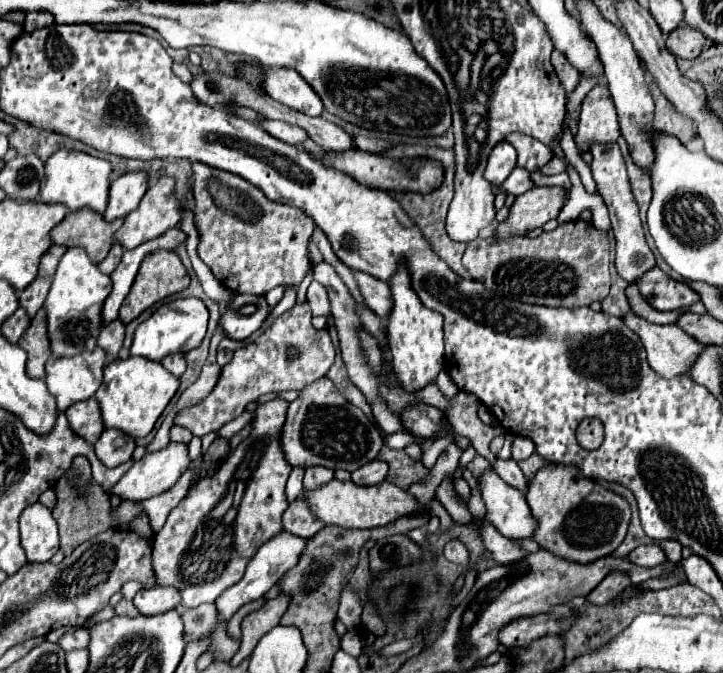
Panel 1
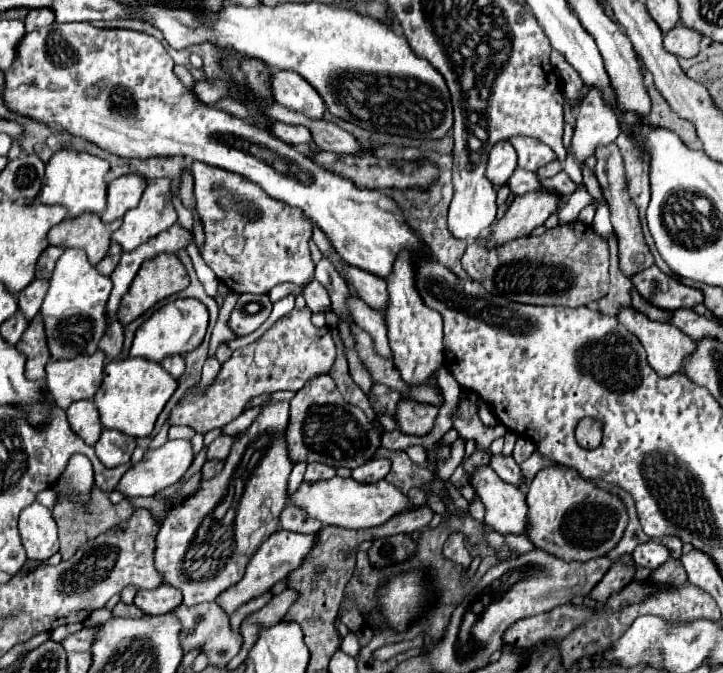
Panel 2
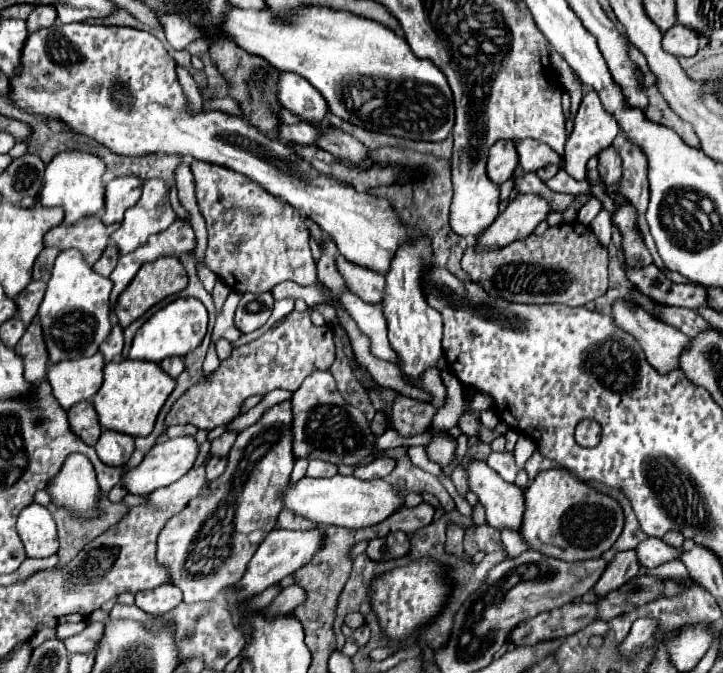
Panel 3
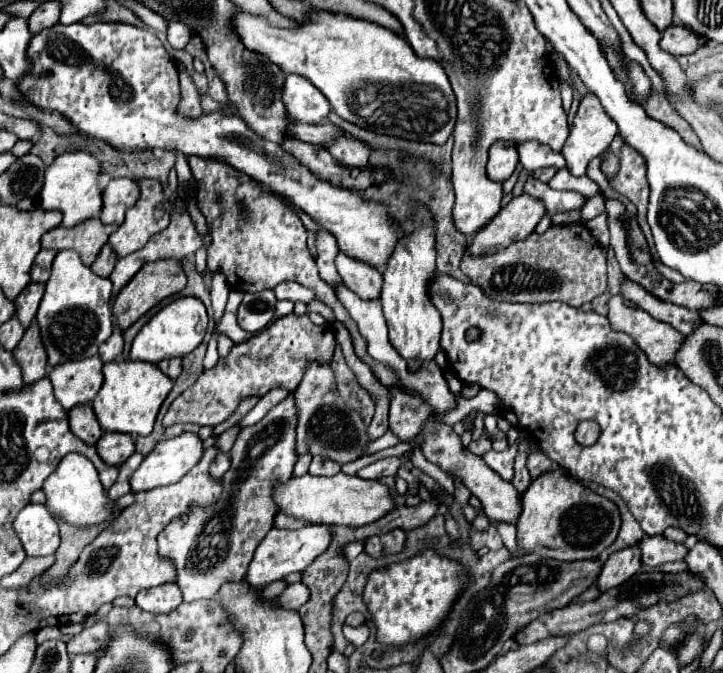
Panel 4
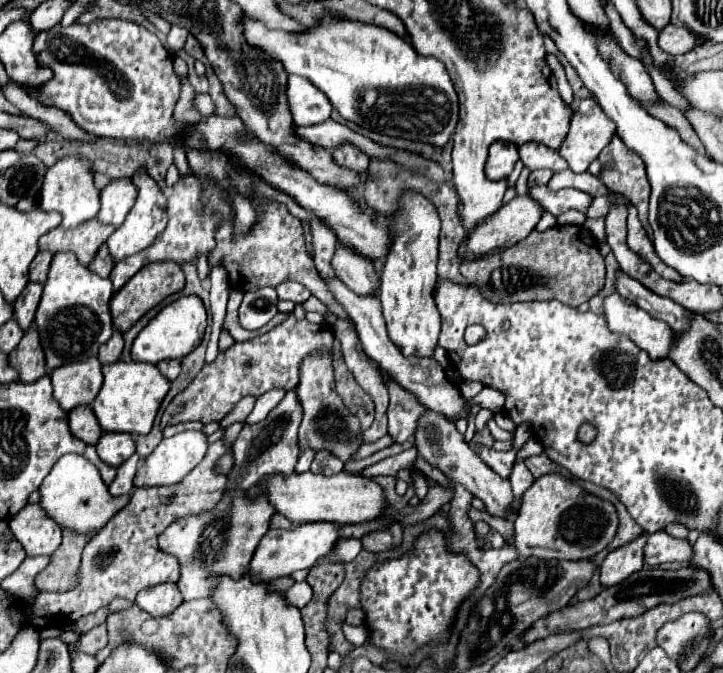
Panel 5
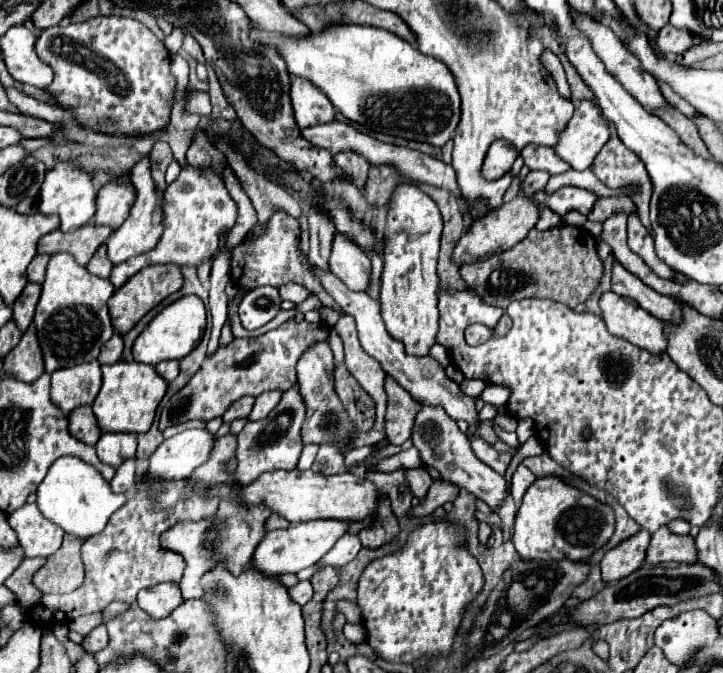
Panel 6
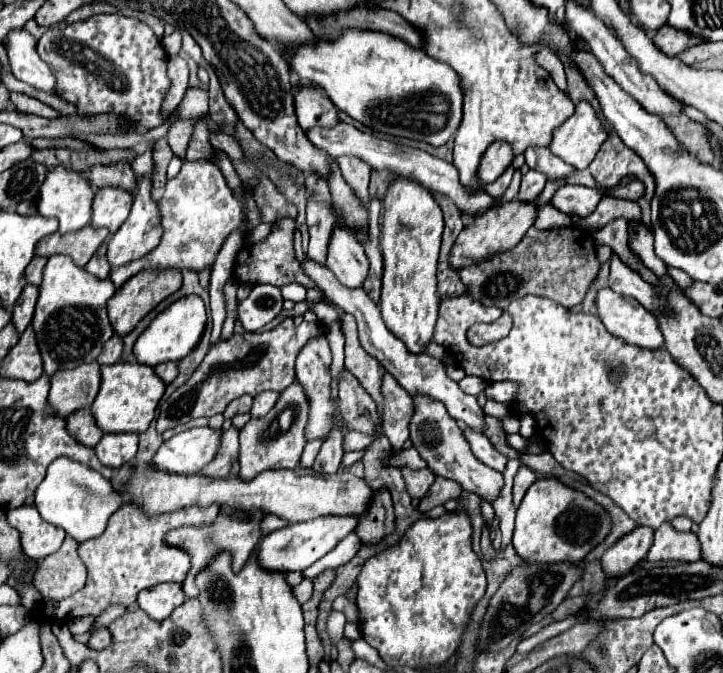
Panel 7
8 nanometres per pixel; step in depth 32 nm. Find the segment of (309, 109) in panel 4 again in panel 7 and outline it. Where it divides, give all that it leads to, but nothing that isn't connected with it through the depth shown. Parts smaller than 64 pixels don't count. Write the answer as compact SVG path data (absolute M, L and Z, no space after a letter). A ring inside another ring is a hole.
M298 84L294 100L298 124L302 130L310 130L312 126L336 126L336 122L340 122L336 106L332 106L328 96L314 86Z

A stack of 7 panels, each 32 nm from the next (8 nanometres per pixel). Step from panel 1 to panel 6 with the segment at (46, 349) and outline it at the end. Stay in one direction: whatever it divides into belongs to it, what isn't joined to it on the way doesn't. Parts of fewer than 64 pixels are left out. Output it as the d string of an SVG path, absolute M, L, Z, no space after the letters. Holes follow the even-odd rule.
M30 324L28 330L22 334L22 340L16 348L10 350L10 354L4 358L4 372L14 376L22 382L34 382L44 372L44 360L42 352L36 340L36 330Z

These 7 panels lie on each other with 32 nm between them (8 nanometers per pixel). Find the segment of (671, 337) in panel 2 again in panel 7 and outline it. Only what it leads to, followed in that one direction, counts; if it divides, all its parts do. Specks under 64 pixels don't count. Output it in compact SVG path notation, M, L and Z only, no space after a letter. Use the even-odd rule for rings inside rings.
M602 288L596 294L596 308L602 324L614 336L624 338L628 344L652 350L664 346L664 338L662 332L658 330L654 314L644 310L640 302L616 294L610 288Z

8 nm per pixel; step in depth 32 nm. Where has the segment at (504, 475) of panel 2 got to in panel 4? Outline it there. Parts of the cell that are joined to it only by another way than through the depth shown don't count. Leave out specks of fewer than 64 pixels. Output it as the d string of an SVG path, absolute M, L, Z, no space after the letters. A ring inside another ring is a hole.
M519 429L519 436L517 440L504 452L496 452L496 450L490 450L490 452L484 452L482 454L482 460L494 470L498 472L504 480L512 480L512 474L514 474L514 458L518 454L519 444L528 438L528 433L525 430Z

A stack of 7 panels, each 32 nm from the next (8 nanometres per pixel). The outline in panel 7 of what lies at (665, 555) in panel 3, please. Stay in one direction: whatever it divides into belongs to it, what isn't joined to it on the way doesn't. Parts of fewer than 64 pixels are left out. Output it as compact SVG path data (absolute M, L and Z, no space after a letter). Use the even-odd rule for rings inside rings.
M664 522L654 534L654 544L646 560L648 562L658 562L658 560L698 562L702 560L700 540L696 538L694 532L678 532L672 528L670 522Z

